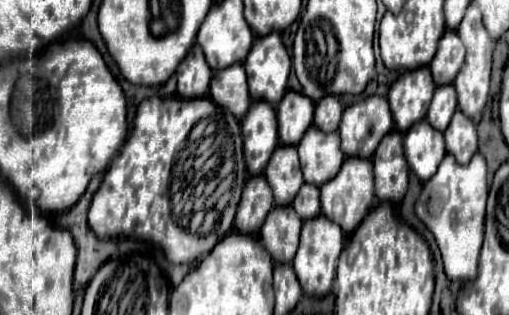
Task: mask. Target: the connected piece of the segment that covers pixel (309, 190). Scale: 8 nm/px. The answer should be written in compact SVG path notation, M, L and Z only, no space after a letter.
M305 183L305 185L299 189L299 193L297 193L295 201L293 201L293 209L297 211L297 215L301 215L301 221L319 217L319 215L321 215L319 187Z

